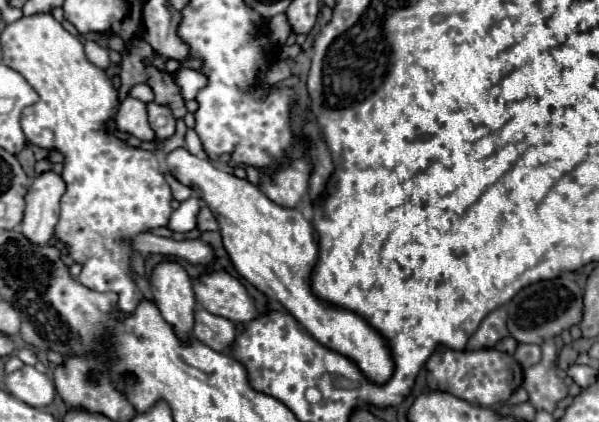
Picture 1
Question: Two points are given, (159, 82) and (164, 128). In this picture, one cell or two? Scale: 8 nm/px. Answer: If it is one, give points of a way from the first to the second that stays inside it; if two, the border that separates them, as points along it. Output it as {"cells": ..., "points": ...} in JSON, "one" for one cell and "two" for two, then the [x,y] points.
{"cells":"two","points":[[155,102],[160,103],[161,105],[167,105],[168,108],[171,108],[173,115],[176,117],[176,120]]}

